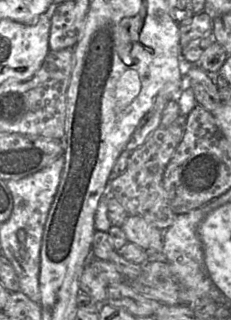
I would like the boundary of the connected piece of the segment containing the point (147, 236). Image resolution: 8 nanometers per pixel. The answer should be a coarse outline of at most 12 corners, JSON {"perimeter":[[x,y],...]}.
{"perimeter":[[138,216],[121,226],[128,242],[161,253],[163,231]]}

